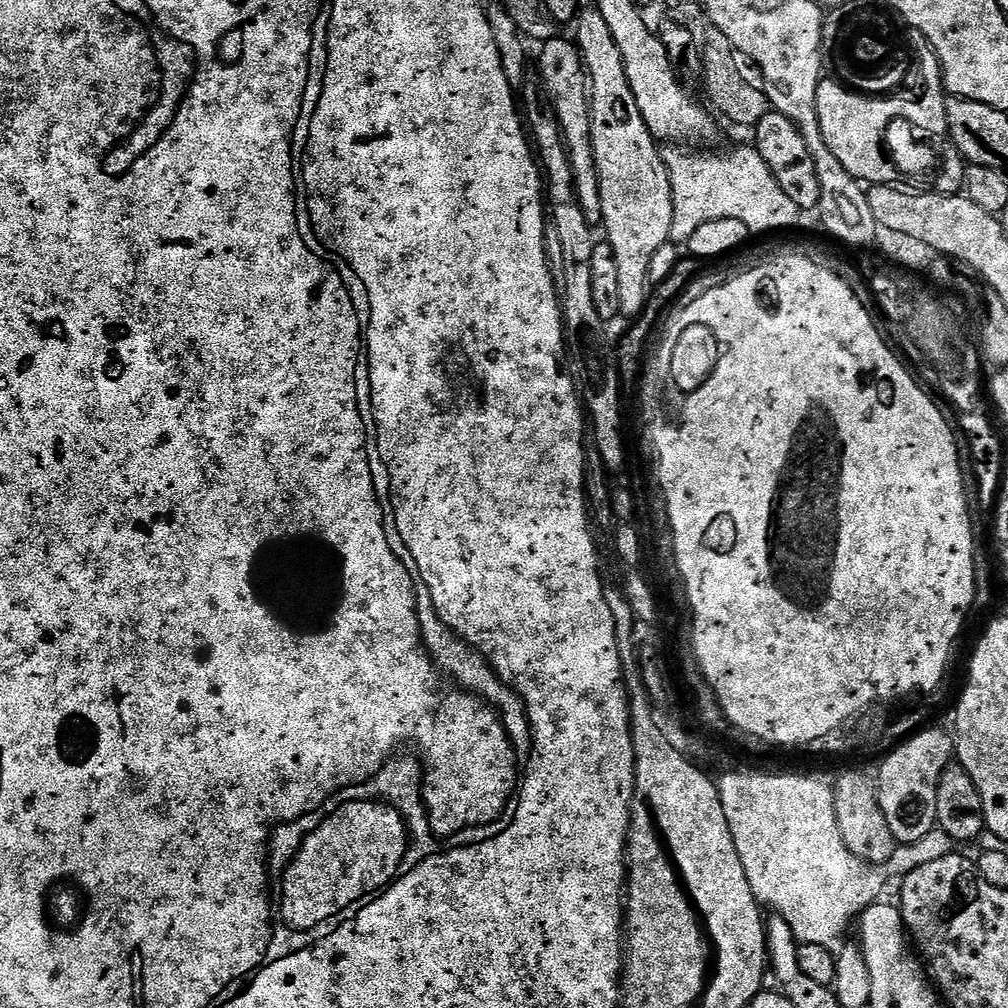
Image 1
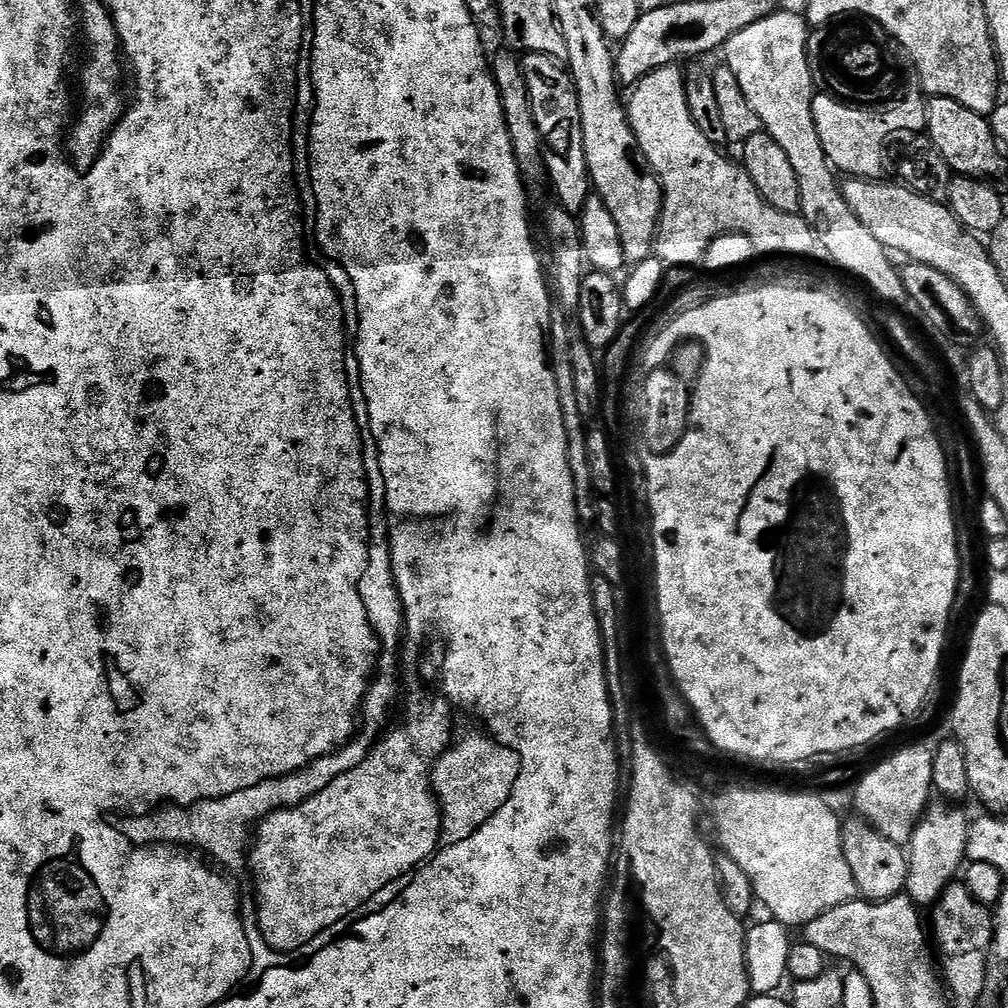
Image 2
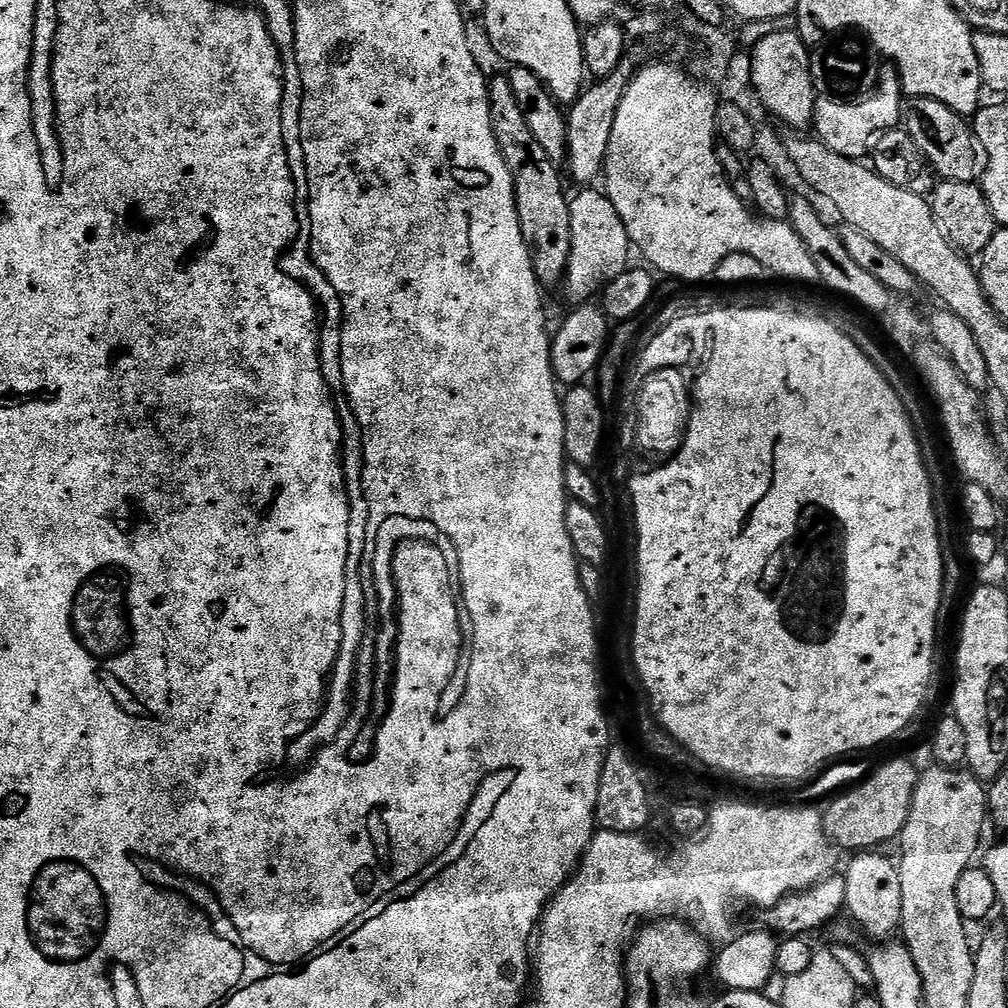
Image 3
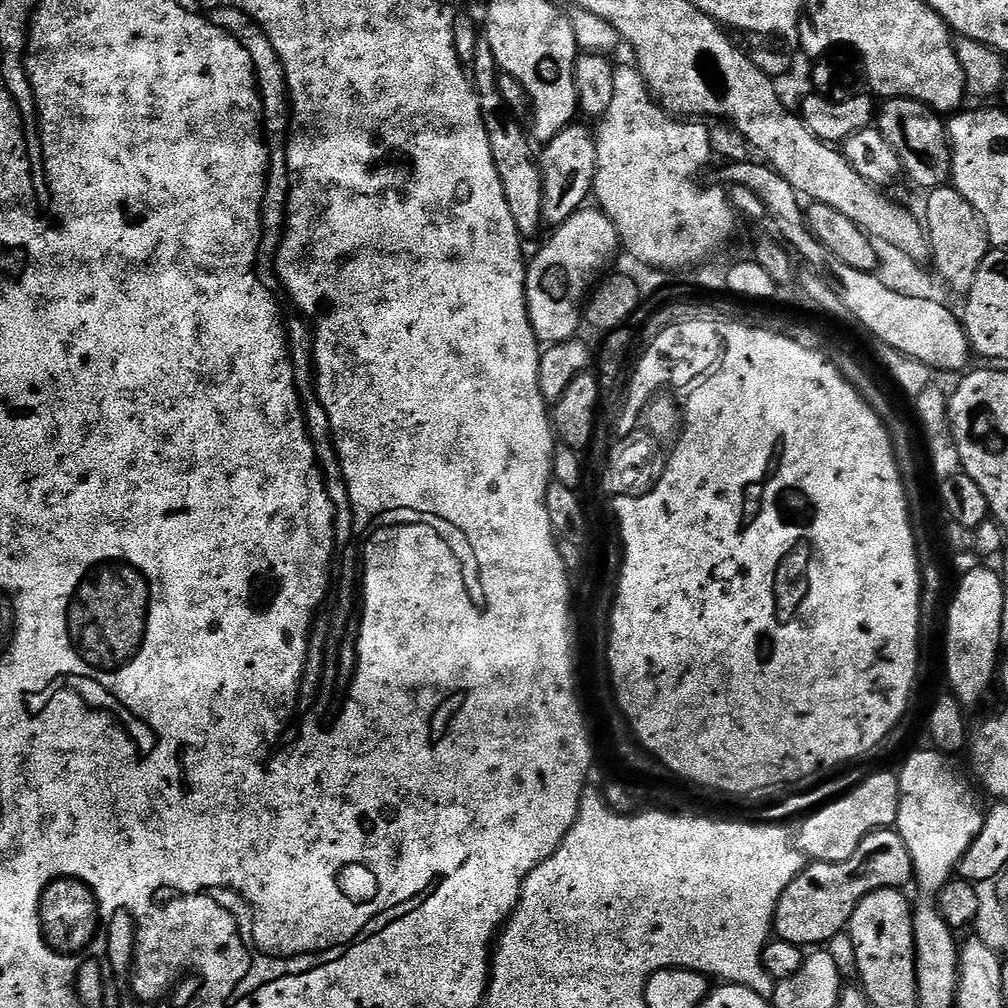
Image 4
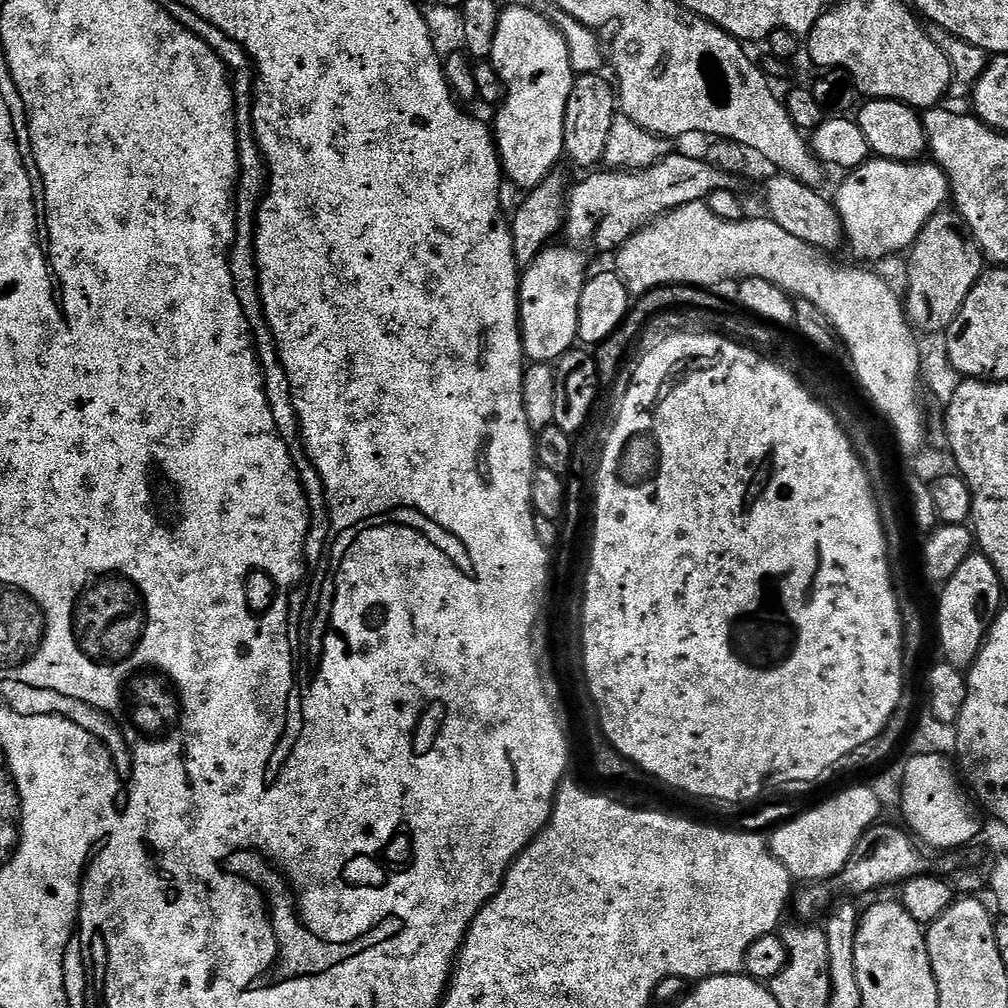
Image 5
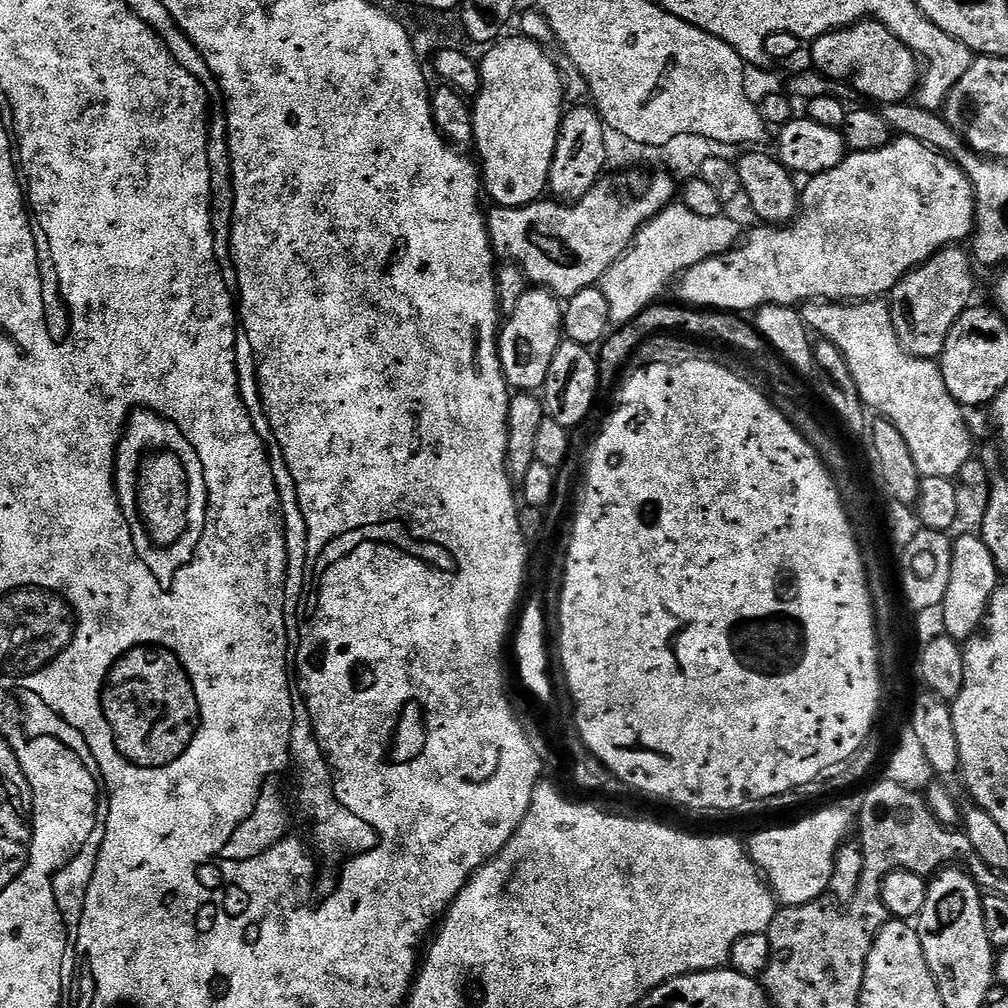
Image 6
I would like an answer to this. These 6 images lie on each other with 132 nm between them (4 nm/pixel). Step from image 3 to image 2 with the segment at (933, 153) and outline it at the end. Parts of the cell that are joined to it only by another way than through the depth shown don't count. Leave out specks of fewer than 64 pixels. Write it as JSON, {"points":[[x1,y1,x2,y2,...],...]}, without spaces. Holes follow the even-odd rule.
{"points":[[933,96,927,101,927,135,931,136,934,146,946,158,957,176,975,176,977,178,996,178,1004,168,1004,156,996,134,992,130,989,117,980,116,974,110,964,108,945,96]]}

